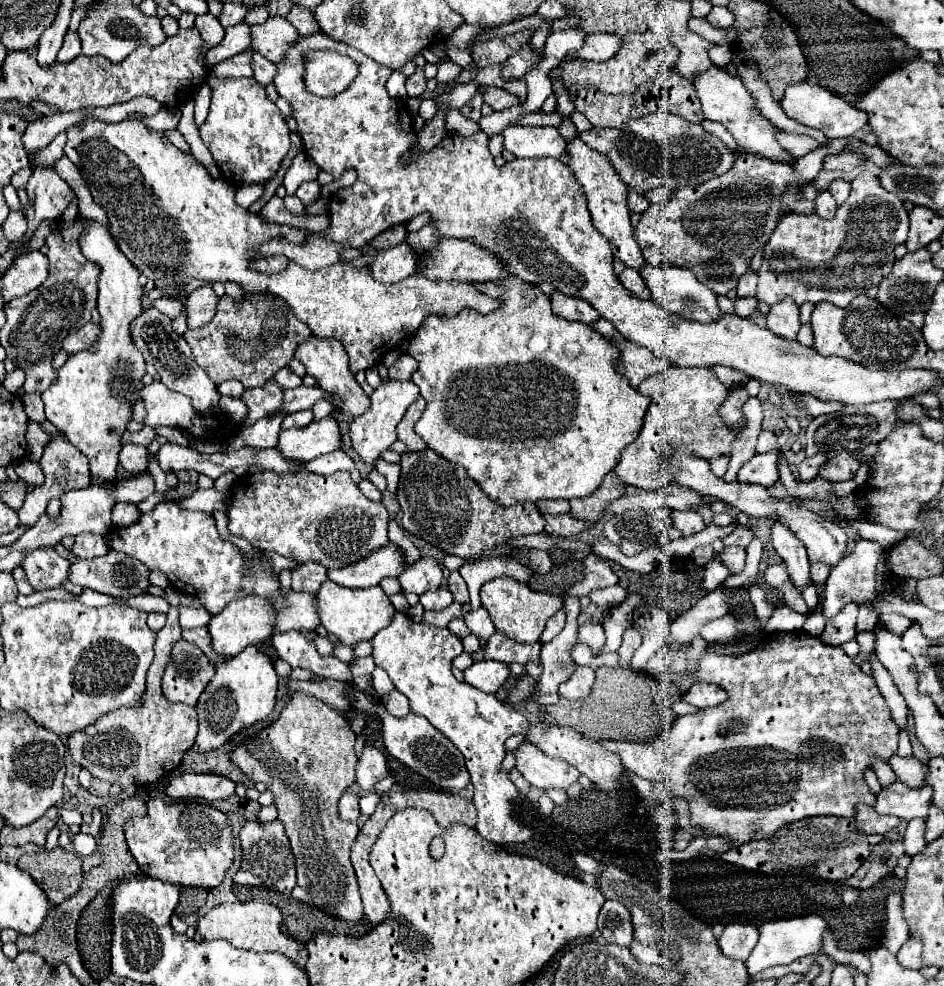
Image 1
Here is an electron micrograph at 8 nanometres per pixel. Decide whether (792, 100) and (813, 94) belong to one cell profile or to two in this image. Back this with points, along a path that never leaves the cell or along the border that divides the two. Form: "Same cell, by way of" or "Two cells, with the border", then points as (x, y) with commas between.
Same cell, by way of (802, 95)

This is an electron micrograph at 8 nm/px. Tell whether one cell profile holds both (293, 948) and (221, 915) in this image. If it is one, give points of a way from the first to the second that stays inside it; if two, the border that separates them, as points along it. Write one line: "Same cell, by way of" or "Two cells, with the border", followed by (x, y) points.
Same cell, by way of (260, 930)

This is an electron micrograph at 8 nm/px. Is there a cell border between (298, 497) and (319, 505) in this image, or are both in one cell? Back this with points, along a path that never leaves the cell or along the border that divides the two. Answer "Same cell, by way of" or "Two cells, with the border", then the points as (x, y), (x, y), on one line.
Same cell, by way of (309, 501)

